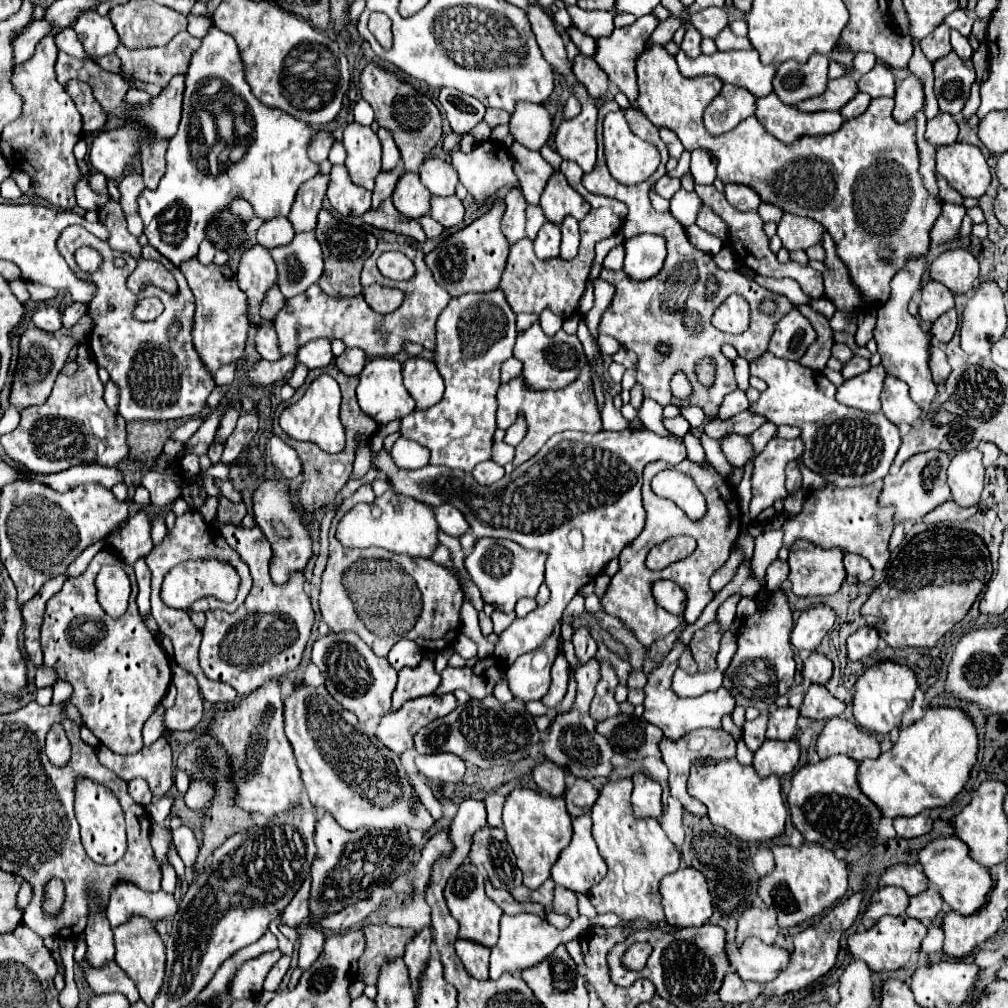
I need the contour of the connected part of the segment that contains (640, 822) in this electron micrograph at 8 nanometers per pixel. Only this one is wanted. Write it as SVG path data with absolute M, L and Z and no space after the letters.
M632 779L608 781L592 807L592 835L600 855L608 865L606 877L588 891L598 913L616 913L624 921L644 917L652 923L664 921L660 903L660 881L680 867L680 853L656 819L636 819L632 815Z

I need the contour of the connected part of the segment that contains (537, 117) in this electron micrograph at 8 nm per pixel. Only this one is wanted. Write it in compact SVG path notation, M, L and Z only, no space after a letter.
M518 103L510 121L510 131L518 143L540 151L552 135L552 117L544 105Z

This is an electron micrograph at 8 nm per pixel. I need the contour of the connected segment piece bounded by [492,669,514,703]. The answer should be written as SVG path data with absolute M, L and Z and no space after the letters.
M502 669L502 679L494 685L494 693L492 693L498 701L502 701L502 703L510 703L512 699L514 699L514 695L510 693L510 689L508 689L508 685L506 685L506 669Z

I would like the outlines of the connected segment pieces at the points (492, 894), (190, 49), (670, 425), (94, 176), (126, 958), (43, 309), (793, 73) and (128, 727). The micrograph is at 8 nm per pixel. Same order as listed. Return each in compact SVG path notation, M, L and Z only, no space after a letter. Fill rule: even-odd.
M486 883L486 895L508 915L518 915L518 913L536 913L540 917L544 917L544 907L538 903L520 903L516 901L506 889L494 889L490 883Z
M184 31L184 33L176 35L168 45L162 45L162 47L126 49L124 45L118 45L118 49L114 53L116 53L116 57L122 63L122 75L124 77L136 79L136 81L144 81L144 83L154 83L158 87L166 87L174 75L188 71L188 59L200 47L200 43L202 43L200 39L196 39L188 31Z
M678 415L678 417L672 419L662 419L662 423L664 423L666 431L670 431L670 433L674 433L678 437L684 437L690 431L690 425L684 421L682 415Z
M92 171L90 173L90 187L98 193L98 195L108 195L108 189L106 189L106 177L98 171Z
M132 915L128 923L122 923L120 927L114 927L114 941L116 941L116 963L130 975L130 979L136 983L142 1001L152 1007L152 1001L160 993L162 977L164 977L164 943L158 931L154 929L150 919L144 919L142 915Z
M40 305L36 309L36 313L32 315L32 321L38 329L42 331L58 331L62 327L62 321L60 321L60 311L56 307L50 307L50 305Z
M812 55L806 63L784 61L776 69L776 81L772 81L774 93L786 105L796 105L804 99L822 95L828 83L828 57Z
M102 549L90 561L88 569L78 579L66 581L62 591L56 593L46 603L44 623L40 629L40 645L42 645L42 653L44 653L44 665L52 667L58 673L58 679L74 685L74 691L72 691L70 699L66 699L62 703L62 709L66 705L74 705L80 711L80 717L88 717L88 729L100 739L100 743L106 745L110 751L116 751L118 755L132 755L144 747L142 745L142 725L156 711L158 703L164 699L164 695L170 687L170 679L172 679L166 653L158 645L158 639L148 631L142 617L138 615L136 593L138 593L138 585L136 585L134 569L124 565L120 561L120 557L116 557L112 551ZM104 565L122 565L126 575L130 577L130 583L132 583L128 609L122 617L116 617L116 619L106 615L106 611L100 607L100 603L96 599L94 579Z

